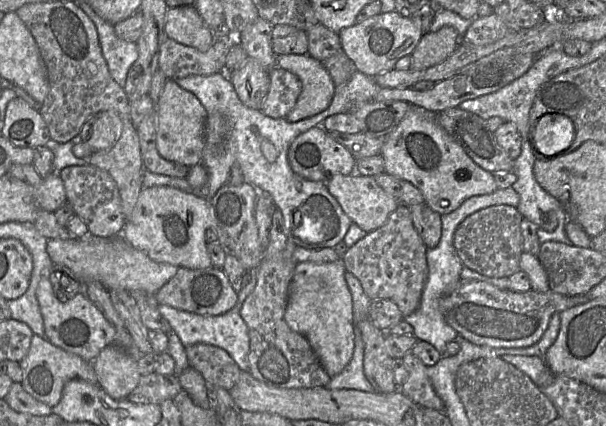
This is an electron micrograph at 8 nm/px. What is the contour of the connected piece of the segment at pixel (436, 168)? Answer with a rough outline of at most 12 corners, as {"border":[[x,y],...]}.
{"border":[[411,105],[384,139],[385,172],[440,215],[498,189]]}

